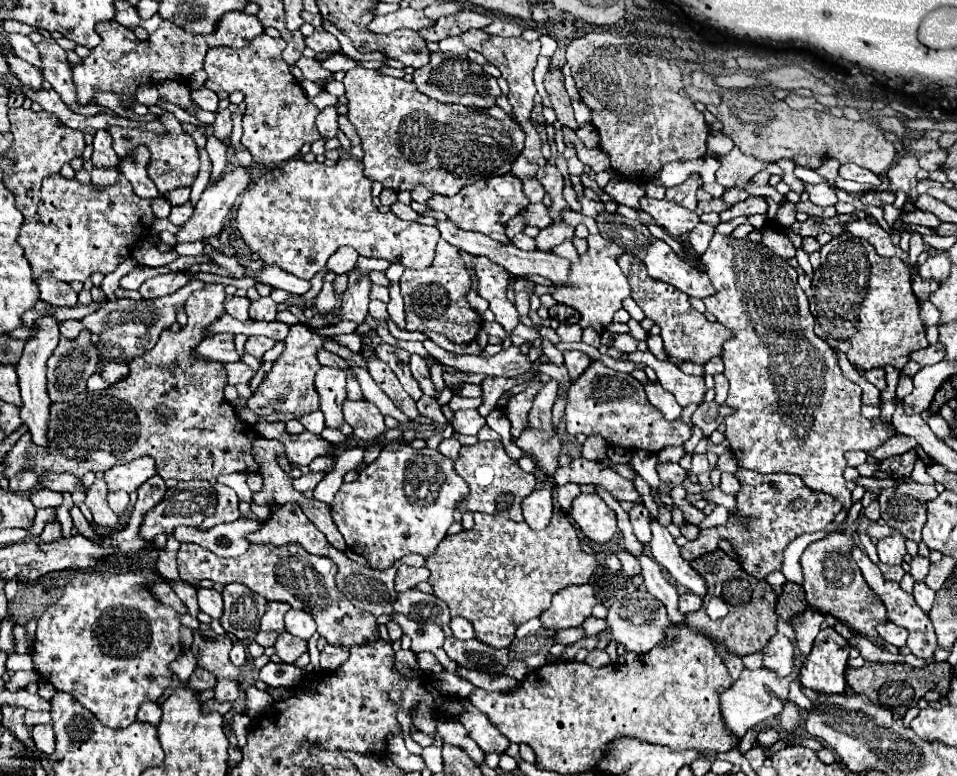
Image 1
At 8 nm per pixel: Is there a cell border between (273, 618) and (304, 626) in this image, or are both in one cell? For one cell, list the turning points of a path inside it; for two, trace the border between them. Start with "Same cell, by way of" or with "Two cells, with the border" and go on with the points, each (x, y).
Two cells, with the border (285, 632), (284, 617), (286, 616), (286, 613), (290, 611), (291, 608)

